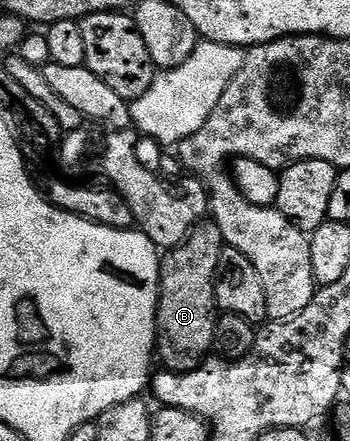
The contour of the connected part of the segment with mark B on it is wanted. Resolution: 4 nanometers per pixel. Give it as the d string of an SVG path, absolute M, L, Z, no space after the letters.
M212 221L198 223L192 235L161 261L161 300L157 303L156 358L167 371L195 371L210 358L219 308L215 297L219 257L226 249L223 233Z

